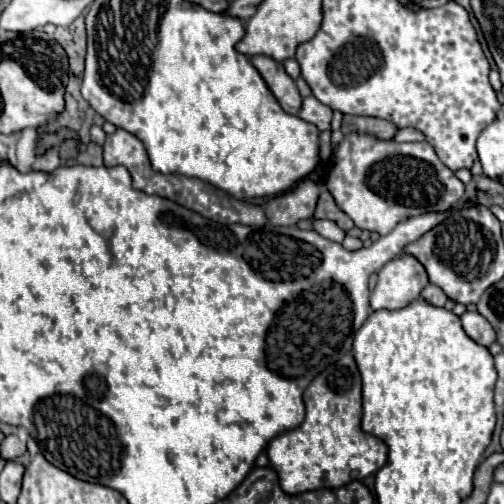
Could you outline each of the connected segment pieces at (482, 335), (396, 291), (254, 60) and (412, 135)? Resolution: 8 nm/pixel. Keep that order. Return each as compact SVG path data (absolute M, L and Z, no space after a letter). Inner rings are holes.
M467 310L467 312L461 316L461 324L463 324L465 332L467 332L477 344L481 344L481 346L491 346L491 344L497 340L495 330L491 328L489 320L487 320L485 316L481 316L479 312L469 312L469 310Z
M397 256L379 270L379 282L371 292L371 308L405 308L411 300L419 298L427 284L427 272L415 256Z
M251 56L249 60L257 68L281 108L289 114L297 114L301 110L301 94L291 76L285 72L283 64L271 60L269 56Z
M401 128L401 130L397 130L397 134L391 140L395 140L395 142L417 142L417 140L423 140L423 138L425 136L415 128Z

